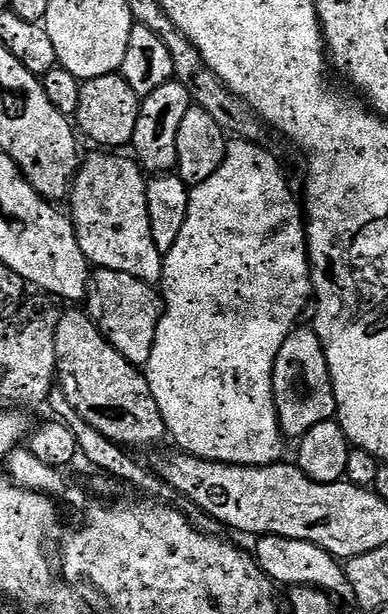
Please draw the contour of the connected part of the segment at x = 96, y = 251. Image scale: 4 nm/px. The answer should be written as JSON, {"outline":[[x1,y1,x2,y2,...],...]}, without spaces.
{"outline":[[96,152,79,163,76,179,72,182,70,217,78,236,78,244,93,267,114,272,126,272,149,284,159,283,164,260,154,244,150,232,150,212,148,211,148,182,145,171,135,157,123,158,120,152]]}

